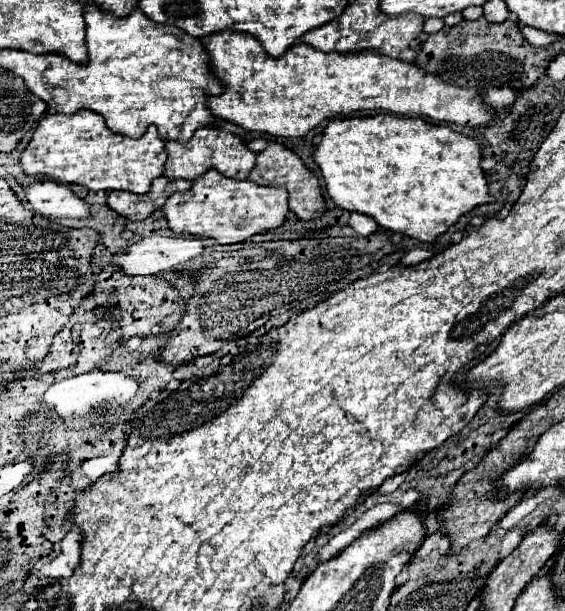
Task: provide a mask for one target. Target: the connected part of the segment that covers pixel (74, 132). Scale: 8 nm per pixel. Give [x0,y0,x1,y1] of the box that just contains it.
[20,110,166,194]

